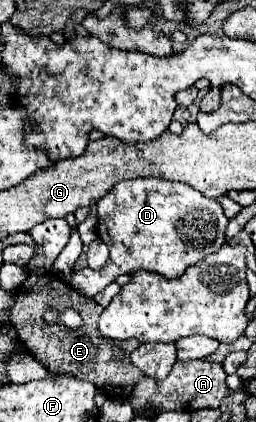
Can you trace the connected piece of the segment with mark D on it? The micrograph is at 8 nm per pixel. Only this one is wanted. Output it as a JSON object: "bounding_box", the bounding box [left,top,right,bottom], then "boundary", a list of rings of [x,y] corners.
{"bounding_box":[70,178,228,296],"boundary":[[[144,178],[124,180],[108,192],[98,204],[98,236],[110,248],[108,262],[98,268],[82,268],[72,274],[70,286],[84,296],[96,296],[120,274],[134,274],[138,270],[160,274],[168,280],[180,278],[186,268],[214,254],[226,242],[228,218],[214,198],[206,198],[190,186]]]}

